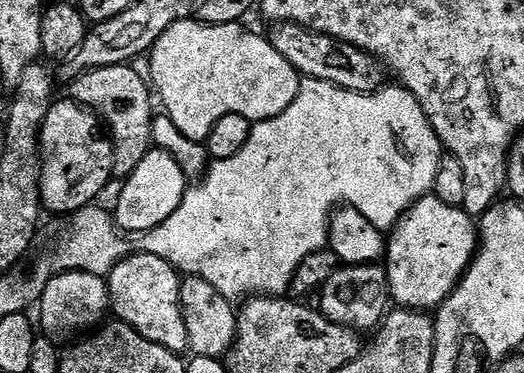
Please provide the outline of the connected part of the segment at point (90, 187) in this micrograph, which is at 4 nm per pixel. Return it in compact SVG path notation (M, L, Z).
M71 98L57 99L46 114L46 122L42 122L40 131L40 203L52 212L68 212L76 214L87 204L92 204L104 192L112 175L112 141L100 137L101 125L95 112Z

